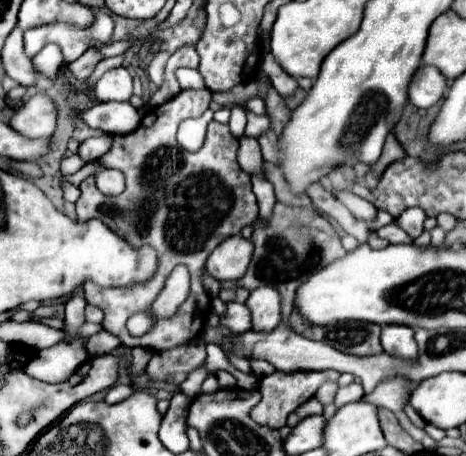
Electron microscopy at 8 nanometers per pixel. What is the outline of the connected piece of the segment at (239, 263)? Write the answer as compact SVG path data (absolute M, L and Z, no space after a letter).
M241 235L223 241L207 259L207 273L217 281L237 281L245 275L253 253L253 243Z

